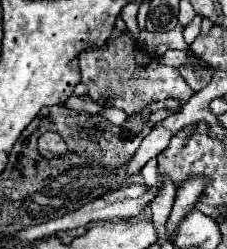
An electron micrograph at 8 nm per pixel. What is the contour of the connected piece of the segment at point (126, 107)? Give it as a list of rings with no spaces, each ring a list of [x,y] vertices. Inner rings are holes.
[[[123,31],[115,41],[109,41],[103,49],[83,51],[79,55],[79,69],[81,81],[89,87],[89,97],[93,101],[103,107],[119,107],[127,115],[133,113],[133,89],[145,89],[147,97],[175,97],[181,101],[187,101],[193,95],[177,69],[161,65],[157,59],[141,53],[127,31]]]

